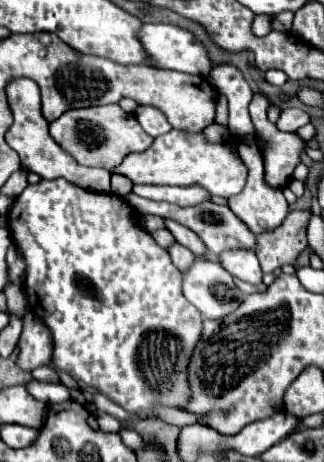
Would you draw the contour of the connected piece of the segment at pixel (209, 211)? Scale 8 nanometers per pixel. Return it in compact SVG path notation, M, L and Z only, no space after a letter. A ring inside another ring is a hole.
M128 194L126 200L132 202L132 206L140 214L156 214L156 216L162 216L162 218L172 218L174 222L194 230L202 238L206 248L214 254L222 254L224 250L256 250L256 234L252 234L252 230L248 230L248 226L244 226L244 222L240 222L240 218L228 206L204 202L200 206L180 208L180 206L174 206L174 204L168 204L168 202L148 202L148 198L140 198L136 194Z

